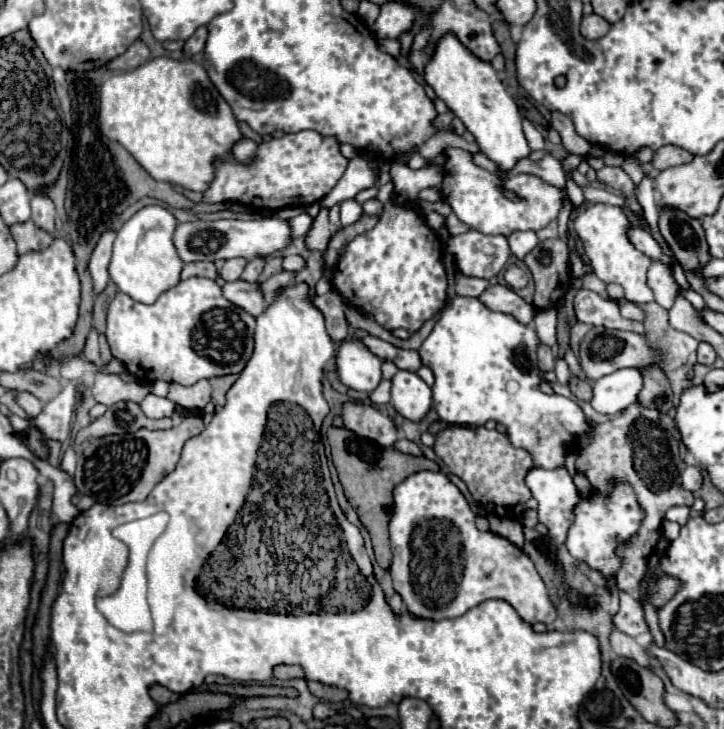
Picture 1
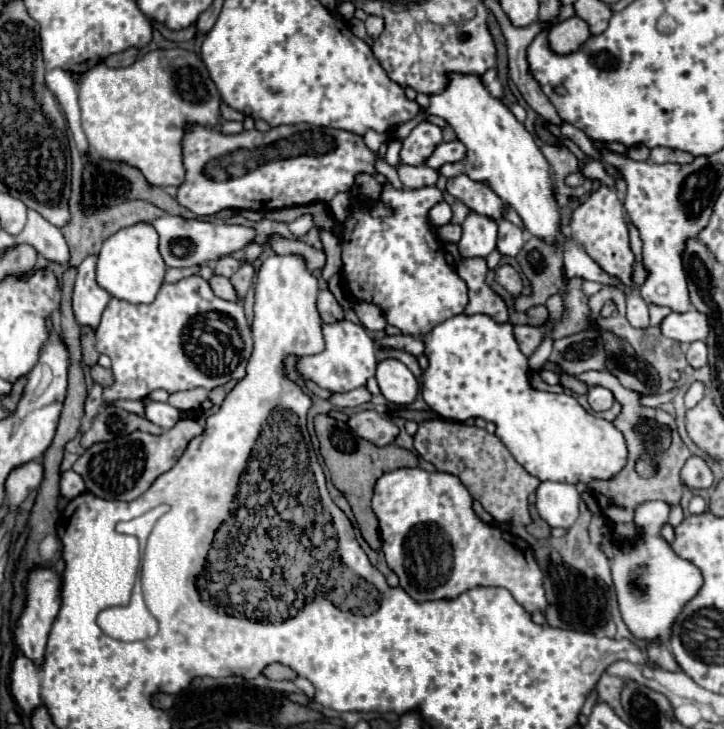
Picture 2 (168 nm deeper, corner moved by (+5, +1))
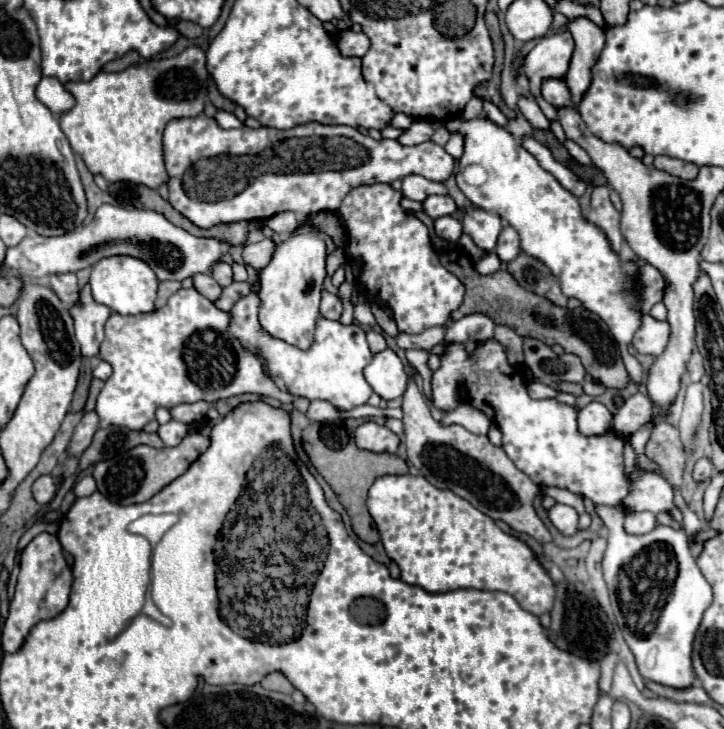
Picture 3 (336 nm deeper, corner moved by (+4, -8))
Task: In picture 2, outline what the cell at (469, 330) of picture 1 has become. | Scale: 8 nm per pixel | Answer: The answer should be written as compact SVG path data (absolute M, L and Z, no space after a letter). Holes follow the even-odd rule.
M455 315L445 323L431 329L421 337L425 343L425 355L429 367L423 373L423 399L439 413L443 419L467 421L481 417L497 425L497 435L503 445L511 451L515 461L533 477L541 481L561 481L577 483L591 479L607 479L619 473L627 459L627 447L621 431L613 427L611 421L597 419L585 411L575 397L565 393L545 393L537 391L529 383L529 359L521 353L511 323L497 323L489 315Z

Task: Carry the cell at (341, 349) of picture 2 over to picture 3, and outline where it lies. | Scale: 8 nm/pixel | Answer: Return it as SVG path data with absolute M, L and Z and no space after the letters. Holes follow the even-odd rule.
M256 294L240 298L228 312L228 334L234 336L244 350L266 360L268 376L280 390L284 388L290 394L304 396L308 400L326 400L338 410L352 410L360 404L366 404L372 394L372 386L364 380L362 370L368 366L368 360L372 360L372 352L366 342L366 332L360 328L360 324L344 326L336 320L320 316L316 320L314 342L310 344L310 348L300 350L284 340L270 336L258 322L258 310L260 298Z

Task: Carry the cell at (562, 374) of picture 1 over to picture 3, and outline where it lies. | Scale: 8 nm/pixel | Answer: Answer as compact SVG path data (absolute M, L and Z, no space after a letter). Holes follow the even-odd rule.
M530 382L528 384L528 394L538 400L538 398L554 398L558 392L554 388L542 384L542 382Z

